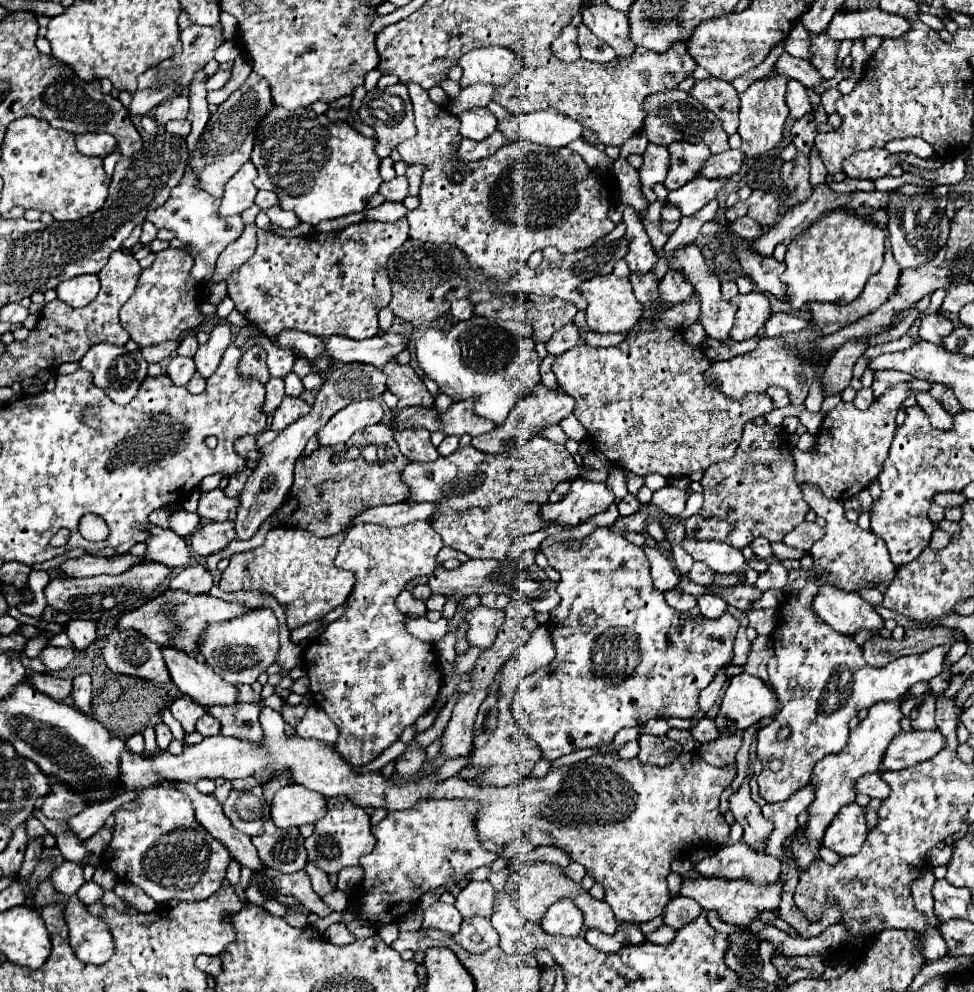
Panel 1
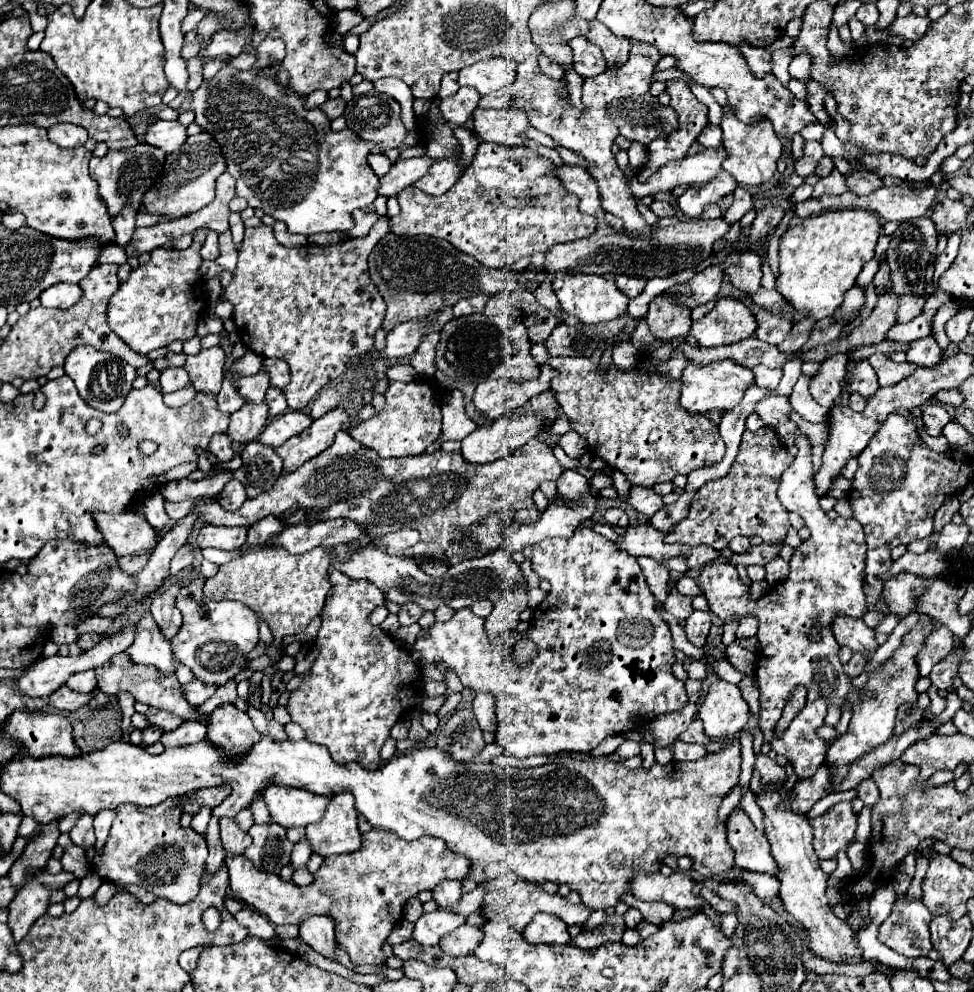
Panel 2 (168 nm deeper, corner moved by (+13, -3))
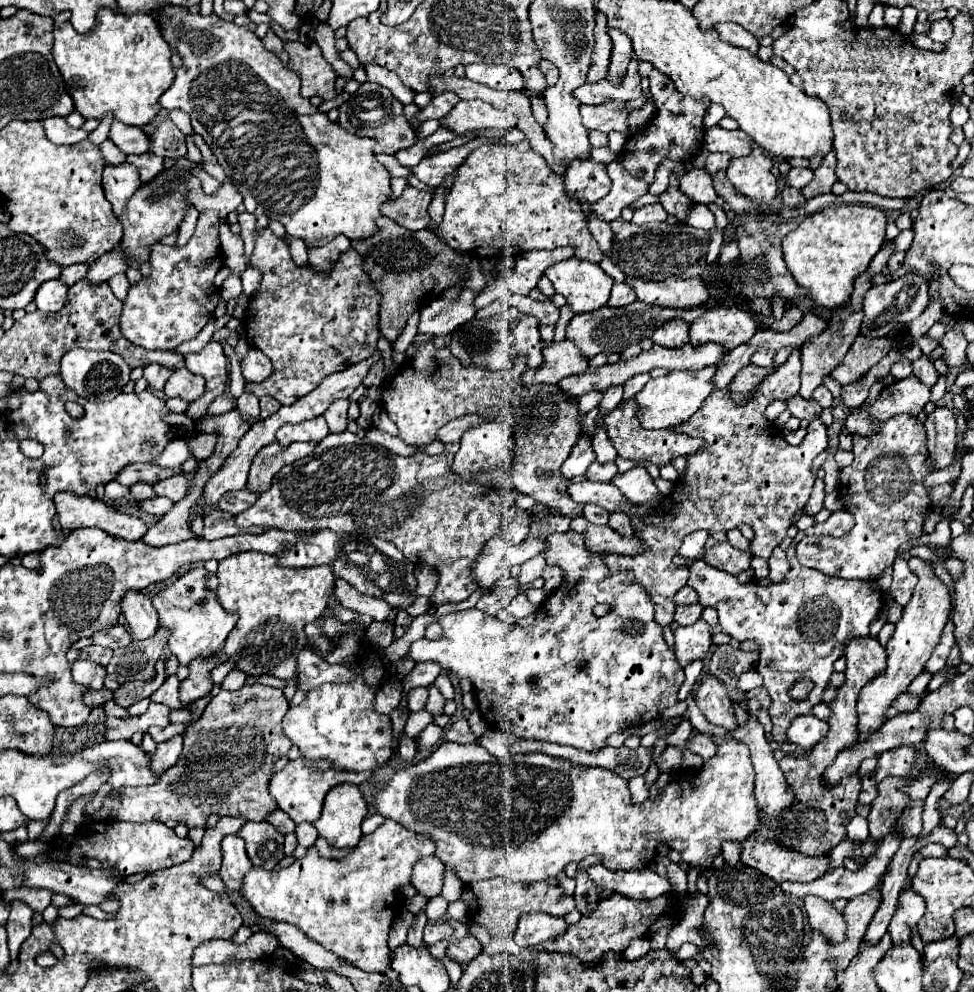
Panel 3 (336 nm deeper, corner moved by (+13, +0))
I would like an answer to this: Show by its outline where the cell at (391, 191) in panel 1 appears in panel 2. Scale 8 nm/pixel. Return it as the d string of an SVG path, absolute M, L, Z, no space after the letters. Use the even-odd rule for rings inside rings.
M422 156L422 158L410 158L404 160L400 158L392 170L380 178L380 194L384 196L396 196L400 190L404 190L406 186L414 184L416 180L420 180L424 176L424 172L432 166L432 158Z

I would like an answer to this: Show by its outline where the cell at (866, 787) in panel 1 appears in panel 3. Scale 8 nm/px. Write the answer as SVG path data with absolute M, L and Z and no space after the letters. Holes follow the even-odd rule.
M866 775L866 777L862 779L862 791L860 791L858 803L862 803L862 805L870 805L870 803L876 799L876 795L878 795L878 787L876 787L876 783L874 783L874 779L872 779L870 775Z

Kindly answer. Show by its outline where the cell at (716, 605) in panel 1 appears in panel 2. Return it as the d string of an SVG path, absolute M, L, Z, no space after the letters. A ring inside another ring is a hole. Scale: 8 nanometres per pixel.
M694 610L692 616L684 622L686 638L688 638L688 642L692 642L696 648L704 648L708 630L710 630L710 612Z

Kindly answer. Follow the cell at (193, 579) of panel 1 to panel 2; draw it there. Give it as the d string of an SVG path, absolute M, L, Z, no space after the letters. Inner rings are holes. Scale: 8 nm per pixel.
M176 582L168 584L168 586L154 598L154 602L152 602L152 606L150 606L150 612L152 612L154 620L158 620L160 630L162 630L162 636L164 636L166 640L172 640L172 638L178 634L180 626L182 626L180 612L176 612L176 608L172 606L172 602L174 602L178 590L180 590L180 584L176 584Z

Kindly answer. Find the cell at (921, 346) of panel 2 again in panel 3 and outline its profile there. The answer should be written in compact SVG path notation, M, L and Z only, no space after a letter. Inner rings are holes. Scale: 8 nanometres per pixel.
M922 355L918 357L916 361L912 361L912 367L914 367L914 375L928 387L932 387L936 381L938 381L938 373L934 369L934 363L928 355Z

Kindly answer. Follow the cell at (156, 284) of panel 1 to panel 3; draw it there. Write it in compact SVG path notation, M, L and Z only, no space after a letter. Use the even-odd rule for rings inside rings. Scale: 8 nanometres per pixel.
M204 211L190 241L176 249L156 243L150 251L152 271L146 279L130 285L120 317L122 335L144 349L176 349L182 341L196 333L214 315L220 291L212 287L212 279L224 265L224 255L218 241L218 213Z

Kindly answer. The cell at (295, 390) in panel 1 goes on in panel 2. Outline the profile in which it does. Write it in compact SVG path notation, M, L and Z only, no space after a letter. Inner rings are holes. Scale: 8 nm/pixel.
M268 388L268 392L266 392L266 404L268 404L268 418L270 420L274 420L280 414L284 414L286 408L288 408L288 404L284 402L284 394L278 388Z

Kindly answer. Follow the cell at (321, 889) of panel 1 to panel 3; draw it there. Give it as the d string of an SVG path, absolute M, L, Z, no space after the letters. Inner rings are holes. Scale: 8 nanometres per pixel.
M300 823L294 833L298 837L298 845L302 847L312 847L316 841L316 829L312 823Z

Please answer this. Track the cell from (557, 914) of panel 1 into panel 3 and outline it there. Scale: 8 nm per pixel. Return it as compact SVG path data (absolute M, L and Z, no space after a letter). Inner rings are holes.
M528 913L522 915L516 929L516 943L520 947L534 947L546 941L556 941L568 929L562 917L544 915L544 913Z

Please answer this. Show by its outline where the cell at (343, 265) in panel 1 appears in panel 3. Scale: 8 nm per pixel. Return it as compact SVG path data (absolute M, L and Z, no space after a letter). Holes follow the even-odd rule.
M270 227L262 231L254 231L254 251L250 255L250 267L262 273L262 281L258 289L252 293L246 317L242 321L244 337L250 347L260 349L274 363L274 373L262 383L248 383L252 393L258 397L270 395L282 405L292 405L304 395L308 395L316 385L330 373L344 371L350 365L368 359L376 351L376 343L380 337L378 331L378 307L380 307L380 291L372 287L372 279L368 279L364 271L364 263L360 263L360 255L354 249L348 249L336 259L336 265L328 271L316 271L310 265L296 265L288 253L284 239L272 233Z

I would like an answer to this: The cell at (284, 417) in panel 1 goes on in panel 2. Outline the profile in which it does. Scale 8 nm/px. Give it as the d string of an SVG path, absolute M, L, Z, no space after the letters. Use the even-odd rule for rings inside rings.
M294 410L292 412L284 412L280 418L272 420L264 428L264 432L260 434L258 442L266 444L266 446L272 446L272 448L278 448L288 438L306 432L310 428L310 424L312 424L312 418L308 414L304 414L304 412L298 412L298 410L296 412Z

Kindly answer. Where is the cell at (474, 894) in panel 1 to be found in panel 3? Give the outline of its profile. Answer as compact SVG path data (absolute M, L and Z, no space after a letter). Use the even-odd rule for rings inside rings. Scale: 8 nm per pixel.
M436 857L420 859L412 871L412 885L424 897L436 897L444 887L444 865Z

